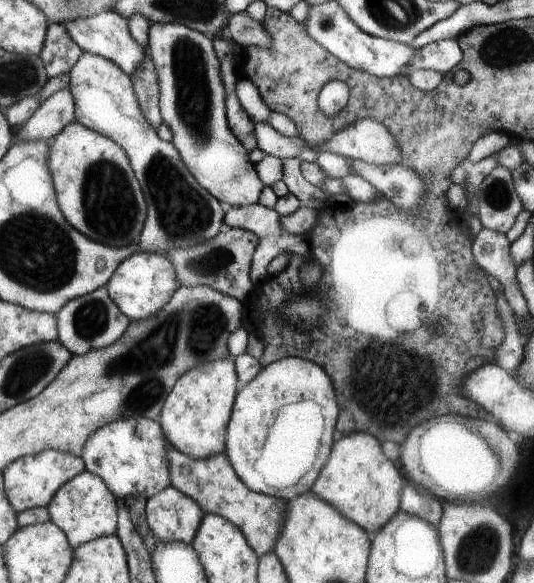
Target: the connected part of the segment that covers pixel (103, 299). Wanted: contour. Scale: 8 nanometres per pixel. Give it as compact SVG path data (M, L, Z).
M106 286L69 300L56 314L59 342L71 352L72 355L82 355L91 349L100 349L119 340L132 321L127 318L117 304L111 300Z

